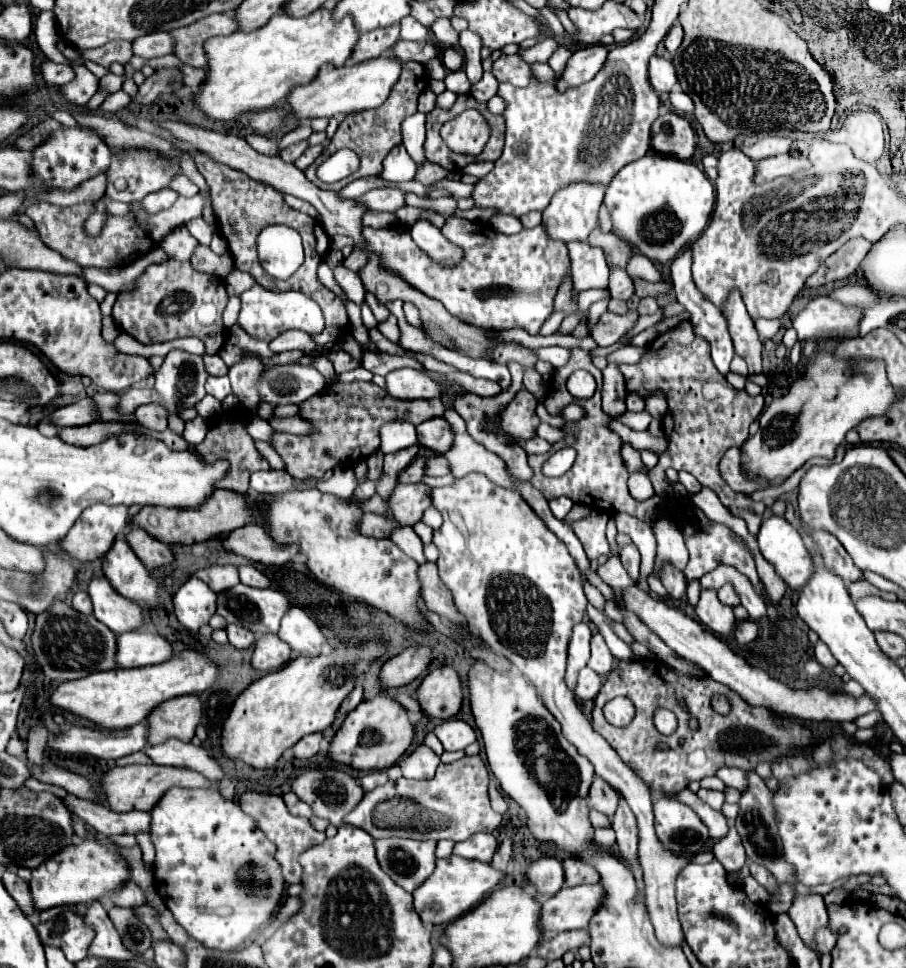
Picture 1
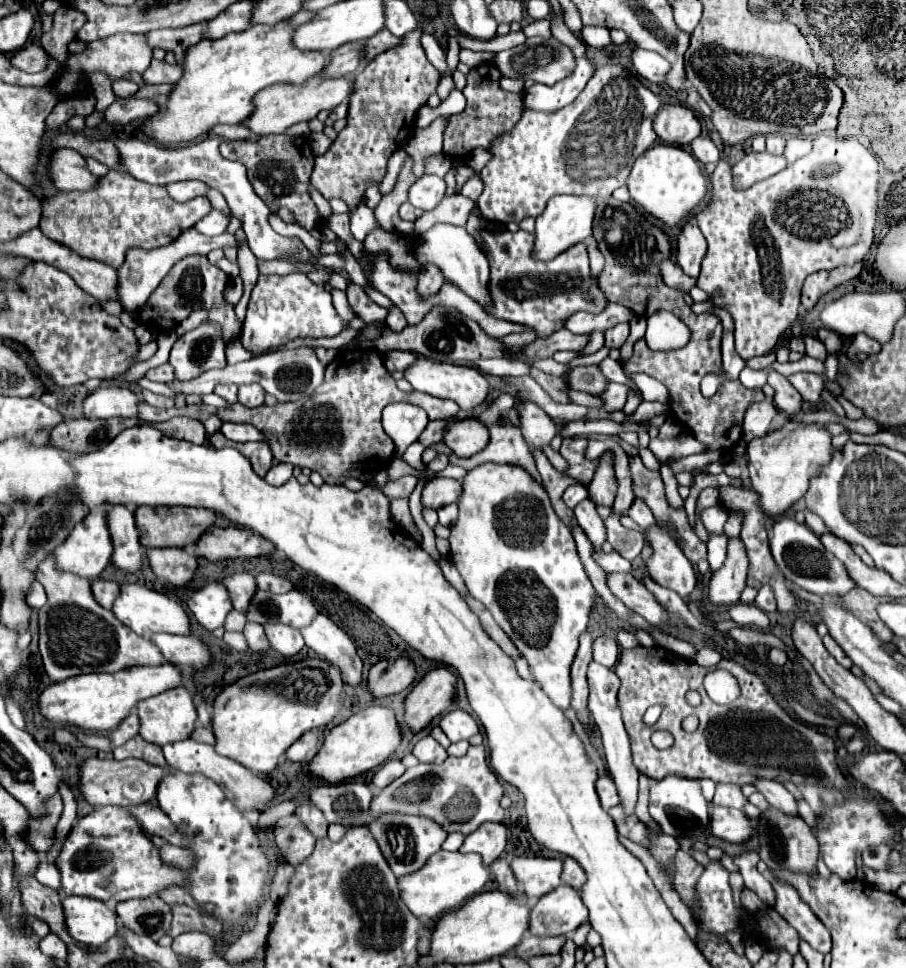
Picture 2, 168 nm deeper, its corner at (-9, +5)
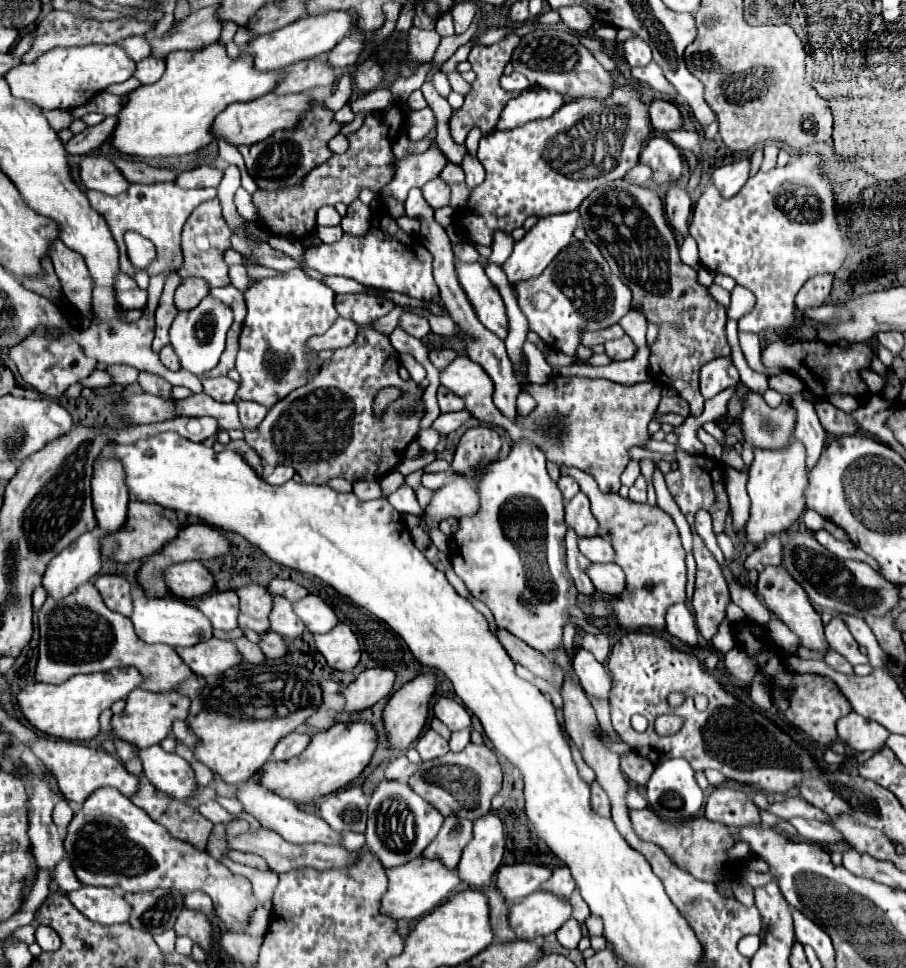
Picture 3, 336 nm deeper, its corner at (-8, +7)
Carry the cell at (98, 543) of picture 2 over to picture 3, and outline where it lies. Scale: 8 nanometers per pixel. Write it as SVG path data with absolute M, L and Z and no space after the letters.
M86 531L74 543L70 543L62 553L58 553L44 573L42 585L44 589L54 595L62 597L74 591L74 587L90 581L98 575L102 567L102 545L100 533Z

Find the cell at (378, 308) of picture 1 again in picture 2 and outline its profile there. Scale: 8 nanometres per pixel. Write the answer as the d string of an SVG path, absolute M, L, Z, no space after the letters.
M397 307L389 309L389 315L387 315L385 323L387 323L387 327L391 327L391 329L395 329L395 331L403 331L403 329L407 327L407 319L403 317L403 313L399 313Z

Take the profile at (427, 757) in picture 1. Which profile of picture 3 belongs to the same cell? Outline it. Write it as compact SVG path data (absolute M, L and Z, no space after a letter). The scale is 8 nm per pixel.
M428 729L418 741L416 741L416 749L422 757L422 761L430 761L430 759L436 759L436 757L442 757L450 751L448 747L448 741L442 739L438 733L434 733L432 729Z

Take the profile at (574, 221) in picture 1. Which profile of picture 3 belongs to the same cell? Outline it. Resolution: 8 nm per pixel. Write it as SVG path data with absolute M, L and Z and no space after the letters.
M578 211L552 213L552 215L546 215L546 217L538 219L538 223L524 235L524 239L516 241L512 255L502 265L502 269L506 269L510 285L514 285L516 281L522 281L522 279L532 279L538 273L542 273L550 265L550 261L572 241L578 223L580 223L580 213Z

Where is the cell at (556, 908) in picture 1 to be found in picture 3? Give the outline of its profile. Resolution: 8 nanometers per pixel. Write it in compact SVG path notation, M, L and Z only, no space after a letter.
M536 891L510 907L510 927L514 927L518 939L542 939L556 933L570 917L570 901L548 891Z

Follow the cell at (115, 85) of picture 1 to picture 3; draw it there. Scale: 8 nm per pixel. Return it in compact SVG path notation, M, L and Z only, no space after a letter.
M62 109L48 111L48 113L46 113L46 119L48 119L48 123L50 123L50 127L52 127L54 131L62 131L62 129L70 127L70 123L74 121L72 113L70 113L70 111L62 111Z

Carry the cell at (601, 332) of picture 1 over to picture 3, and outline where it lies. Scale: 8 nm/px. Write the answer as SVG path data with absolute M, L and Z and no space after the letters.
M622 335L620 339L612 339L604 347L606 347L606 355L612 357L614 361L630 359L636 353L636 347L634 347L634 343L632 343L632 339L628 335Z

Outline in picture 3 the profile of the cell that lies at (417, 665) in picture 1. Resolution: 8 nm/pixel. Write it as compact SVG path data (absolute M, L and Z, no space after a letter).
M374 667L362 671L354 683L344 689L346 707L344 711L362 711L388 697L396 681L396 673L388 667Z

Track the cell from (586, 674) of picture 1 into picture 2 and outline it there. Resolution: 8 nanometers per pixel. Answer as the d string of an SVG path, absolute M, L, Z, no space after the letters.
M591 661L589 669L587 669L587 681L589 681L589 711L591 711L591 717L597 723L599 731L601 731L603 751L605 751L609 775L617 785L617 791L619 791L619 797L621 797L621 805L625 807L627 813L633 813L635 811L635 803L637 803L637 777L639 777L639 771L631 763L629 737L625 733L625 727L623 727L623 721L621 721L621 711L619 711L619 705L617 705L619 677L615 675L613 669L607 669L607 667Z

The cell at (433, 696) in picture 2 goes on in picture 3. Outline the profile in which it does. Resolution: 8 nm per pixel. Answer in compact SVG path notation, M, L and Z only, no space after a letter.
M422 673L390 697L384 709L384 729L392 747L406 749L418 739L428 719L430 699L434 697L436 685L438 679L434 673Z

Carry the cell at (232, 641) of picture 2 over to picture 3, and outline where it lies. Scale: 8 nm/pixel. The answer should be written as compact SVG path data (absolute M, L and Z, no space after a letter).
M238 637L238 639L234 639L234 645L238 647L238 651L242 651L240 655L242 655L248 663L262 663L262 661L266 659L266 657L262 657L260 647L258 647L256 643L248 641L246 637Z

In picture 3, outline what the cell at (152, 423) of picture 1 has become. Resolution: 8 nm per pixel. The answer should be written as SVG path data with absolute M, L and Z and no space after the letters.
M142 371L140 377L138 377L138 383L140 383L140 387L142 387L144 393L158 395L158 397L164 397L164 399L170 399L172 397L170 395L172 393L172 385L166 379L158 377L158 375L152 375L152 373Z

